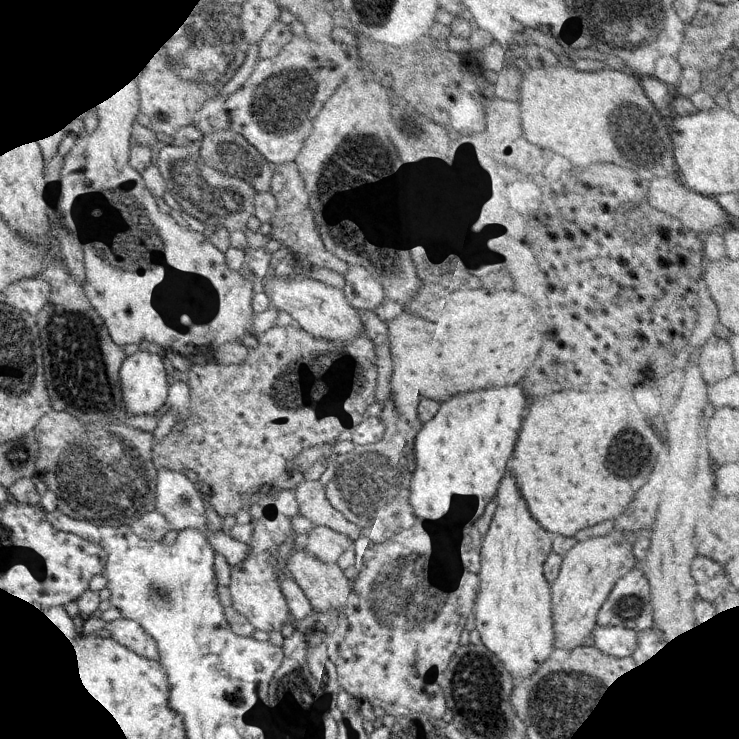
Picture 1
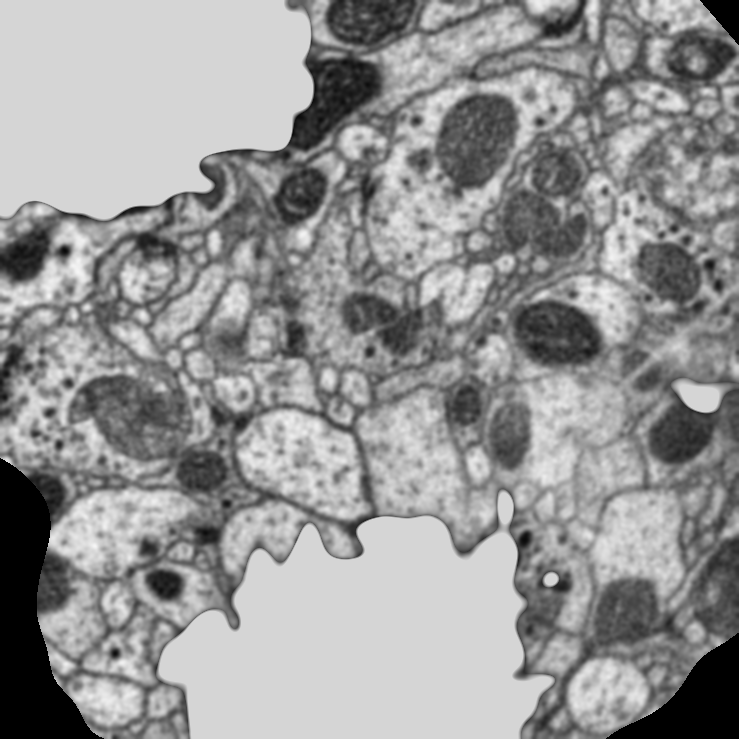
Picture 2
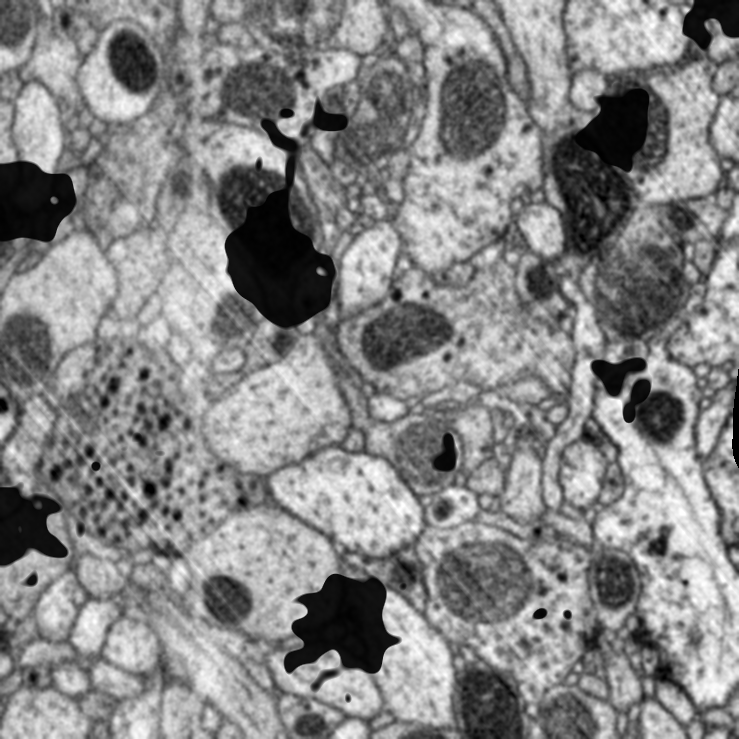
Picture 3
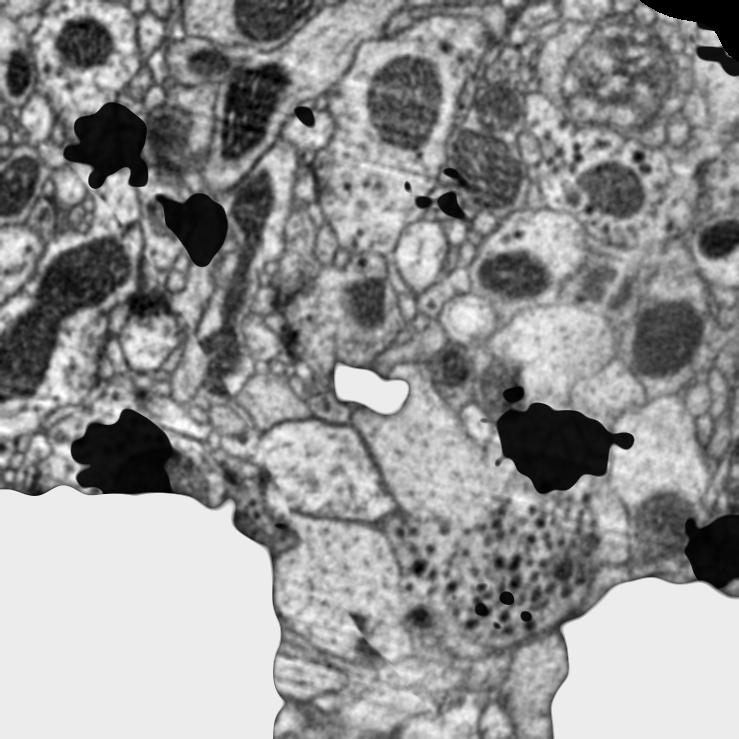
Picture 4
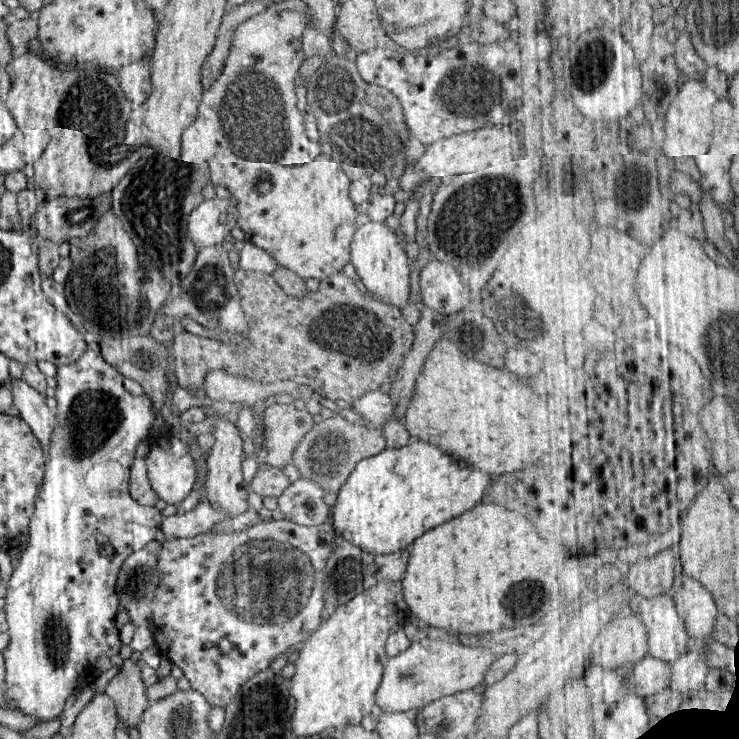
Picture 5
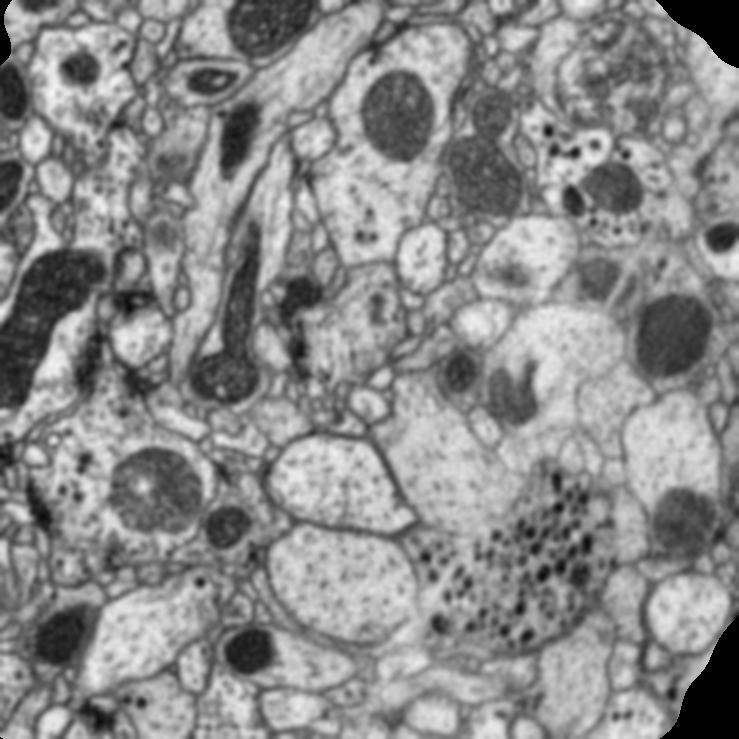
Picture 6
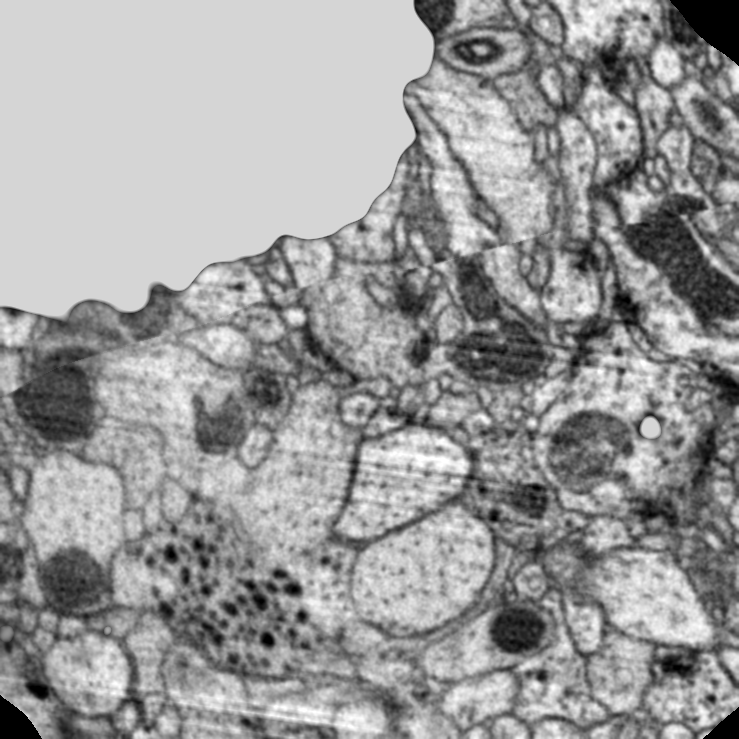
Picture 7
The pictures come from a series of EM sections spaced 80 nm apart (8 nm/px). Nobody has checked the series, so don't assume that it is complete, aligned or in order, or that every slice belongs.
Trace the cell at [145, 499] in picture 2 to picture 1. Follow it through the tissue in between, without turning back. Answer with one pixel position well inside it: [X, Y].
[513, 620]

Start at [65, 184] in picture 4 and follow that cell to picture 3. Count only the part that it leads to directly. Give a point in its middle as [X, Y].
[711, 420]

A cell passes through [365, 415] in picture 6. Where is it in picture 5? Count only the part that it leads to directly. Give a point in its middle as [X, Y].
[377, 408]

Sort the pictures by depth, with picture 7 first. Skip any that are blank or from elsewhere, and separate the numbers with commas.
7, 6, 4, 2, 5, 3, 1

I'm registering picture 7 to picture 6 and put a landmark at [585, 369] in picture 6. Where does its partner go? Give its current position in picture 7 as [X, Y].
[143, 414]

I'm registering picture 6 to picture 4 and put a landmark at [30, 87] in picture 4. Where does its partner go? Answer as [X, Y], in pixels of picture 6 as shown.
[26, 116]

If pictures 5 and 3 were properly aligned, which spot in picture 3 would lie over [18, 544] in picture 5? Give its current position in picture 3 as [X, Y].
[734, 544]

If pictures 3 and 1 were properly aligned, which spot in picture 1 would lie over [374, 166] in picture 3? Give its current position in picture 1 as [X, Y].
[240, 224]

